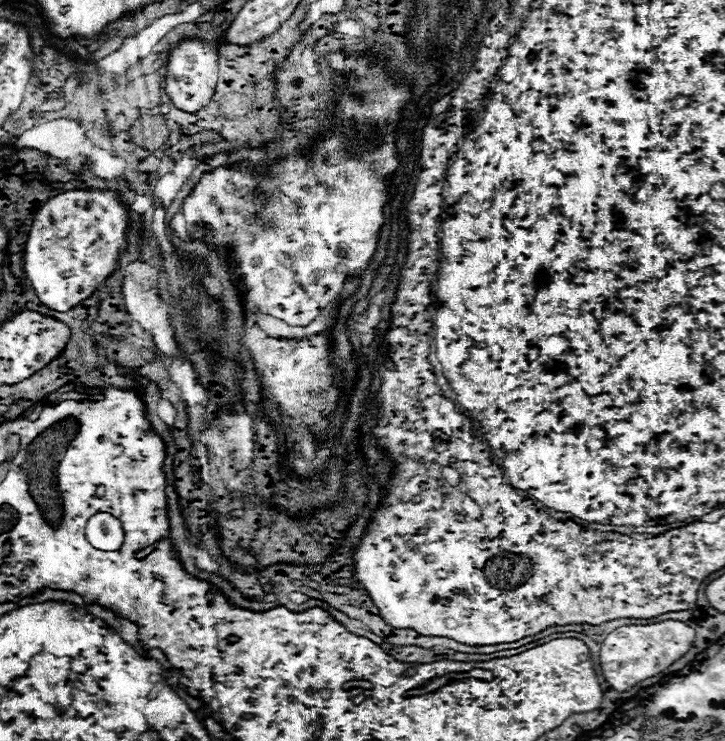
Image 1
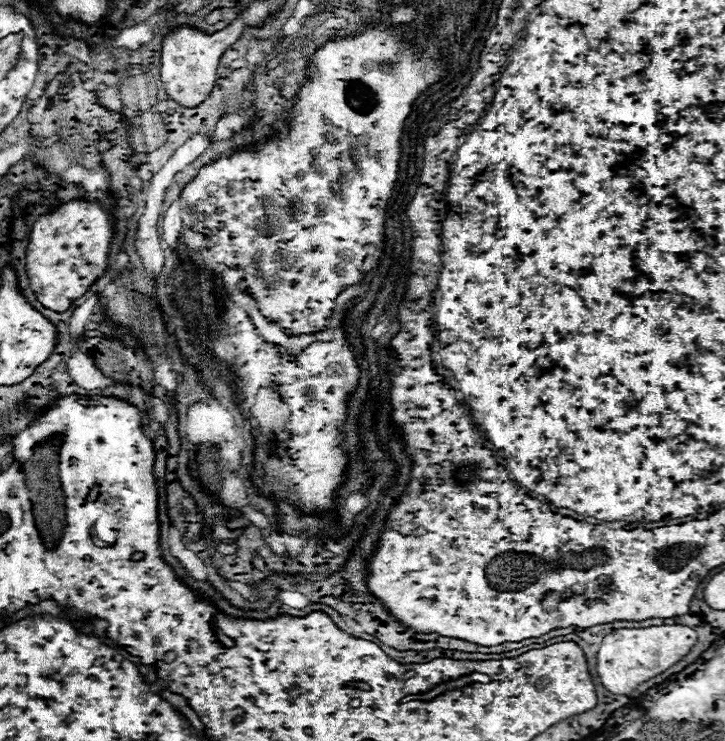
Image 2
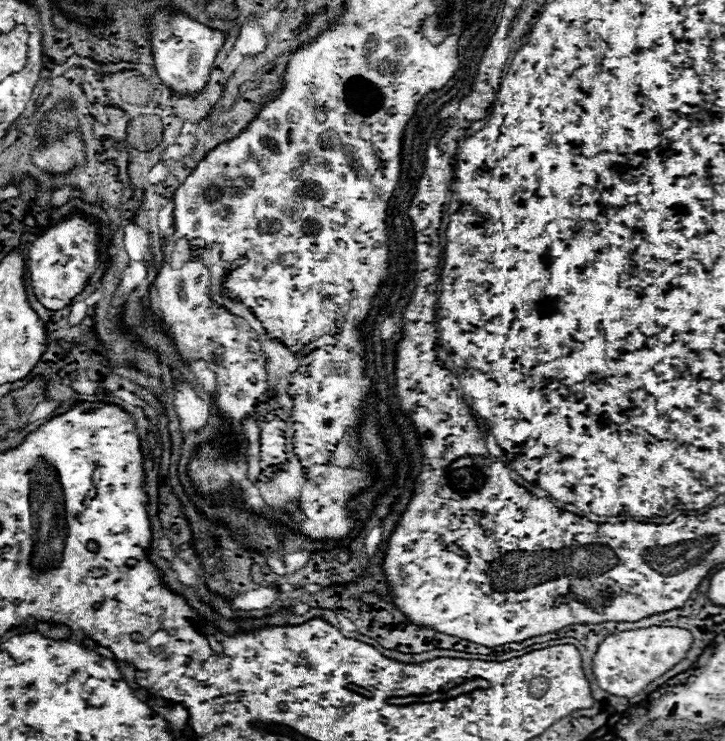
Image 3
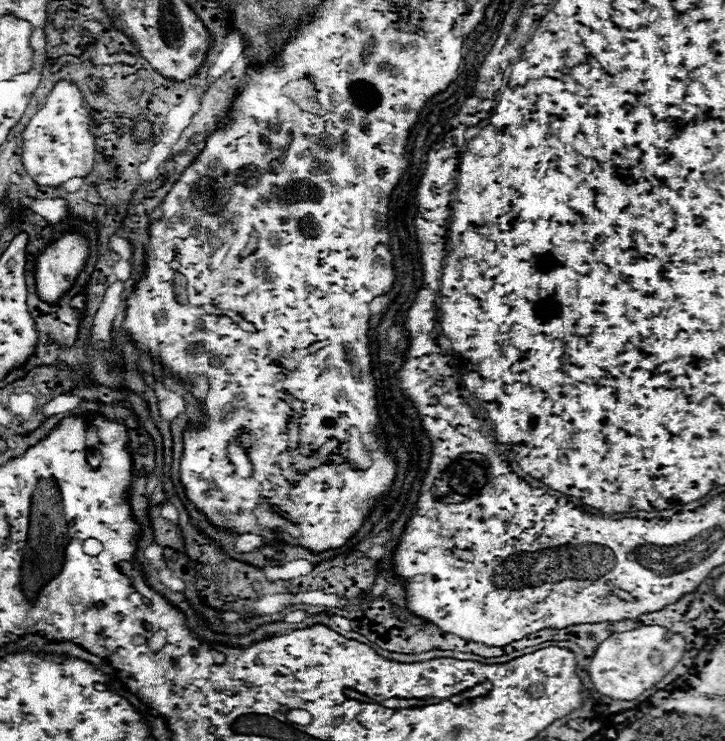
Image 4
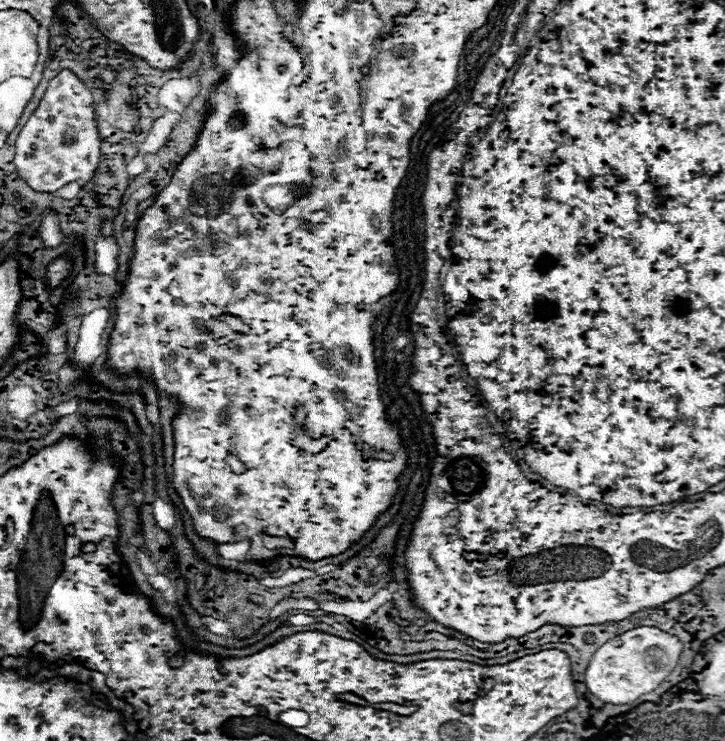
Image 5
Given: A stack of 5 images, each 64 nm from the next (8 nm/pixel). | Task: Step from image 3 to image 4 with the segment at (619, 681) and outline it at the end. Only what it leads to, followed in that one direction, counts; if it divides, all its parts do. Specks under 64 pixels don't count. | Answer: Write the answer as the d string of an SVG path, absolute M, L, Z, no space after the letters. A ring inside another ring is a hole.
M640 626L606 638L592 656L588 676L602 696L630 702L642 692L650 690L654 684L658 684L680 662L684 650L686 642L680 634L672 634L660 626Z

